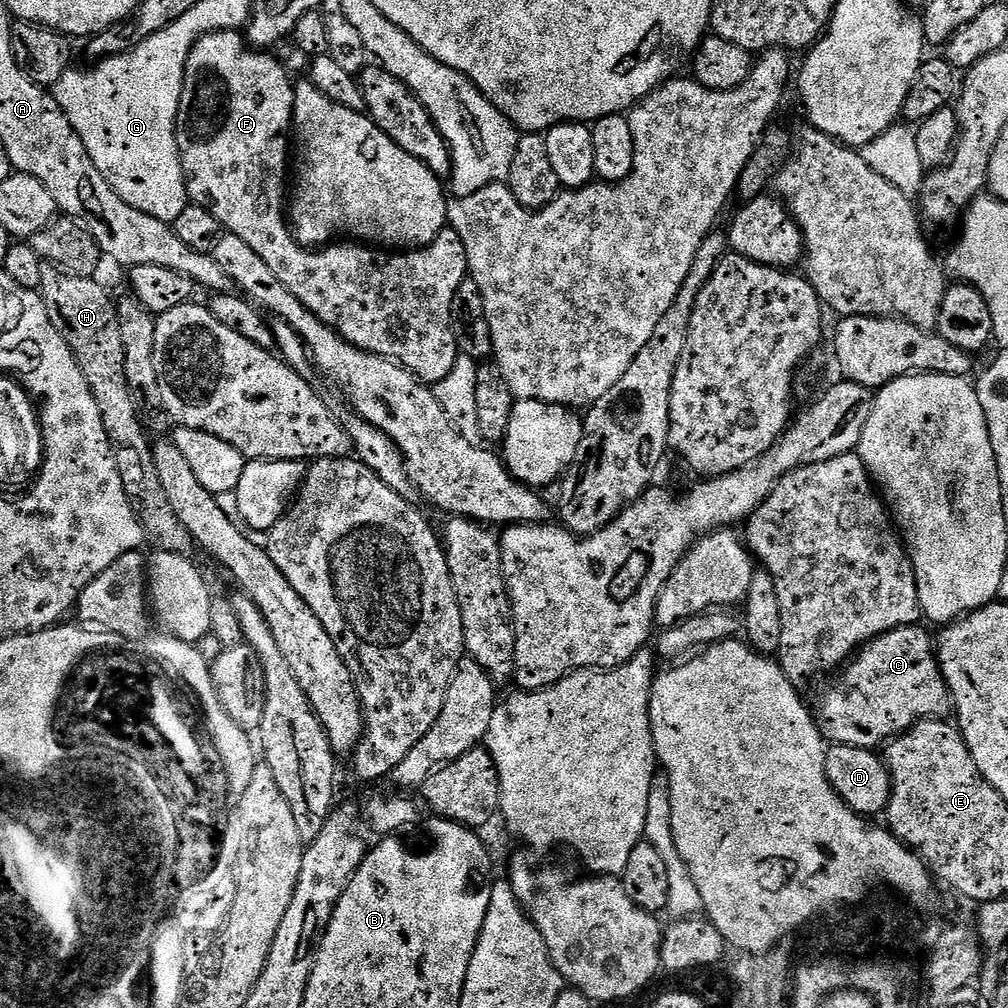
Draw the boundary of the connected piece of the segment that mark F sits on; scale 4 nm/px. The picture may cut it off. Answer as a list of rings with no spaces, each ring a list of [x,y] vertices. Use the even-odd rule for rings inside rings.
[[[239,31],[211,32],[203,36],[192,47],[188,55],[184,89],[176,119],[176,141],[180,151],[180,161],[184,167],[184,178],[188,181],[188,199],[191,203],[210,210],[210,214],[214,214],[214,218],[218,218],[221,229],[225,233],[242,238],[242,242],[246,242],[246,246],[250,246],[250,250],[254,250],[254,254],[258,254],[258,258],[262,258],[262,262],[266,262],[266,266],[270,266],[274,278],[278,278],[278,282],[282,282],[282,286],[286,286],[286,290],[290,290],[290,294],[294,294],[294,298],[298,298],[298,302],[302,302],[302,306],[306,306],[306,310],[310,310],[310,314],[314,314],[323,324],[335,330],[346,343],[352,344],[355,348],[361,348],[363,352],[395,360],[416,379],[426,385],[434,386],[438,382],[442,382],[442,378],[446,378],[446,374],[450,374],[450,370],[454,370],[454,362],[458,355],[452,329],[452,306],[454,294],[458,294],[458,286],[462,286],[462,282],[469,279],[466,246],[462,246],[462,238],[458,238],[458,234],[451,226],[445,227],[443,232],[439,232],[434,242],[415,250],[377,250],[375,247],[365,246],[360,242],[333,242],[313,250],[299,244],[286,219],[286,192],[284,196],[284,179],[287,176],[289,179],[290,176],[290,133],[295,92],[293,77],[279,59],[267,51],[251,47]]]

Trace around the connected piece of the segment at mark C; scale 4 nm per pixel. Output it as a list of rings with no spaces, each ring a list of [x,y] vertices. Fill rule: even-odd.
[[[920,627],[896,628],[885,636],[876,637],[855,653],[851,663],[839,673],[840,681],[825,694],[824,701],[820,704],[818,723],[820,735],[825,741],[880,750],[911,730],[917,721],[938,720],[947,717],[947,712],[949,715],[953,711],[954,705],[952,697],[948,695],[948,684],[940,669],[940,661],[936,659],[936,644],[933,637],[932,640],[928,637],[927,630]]]

